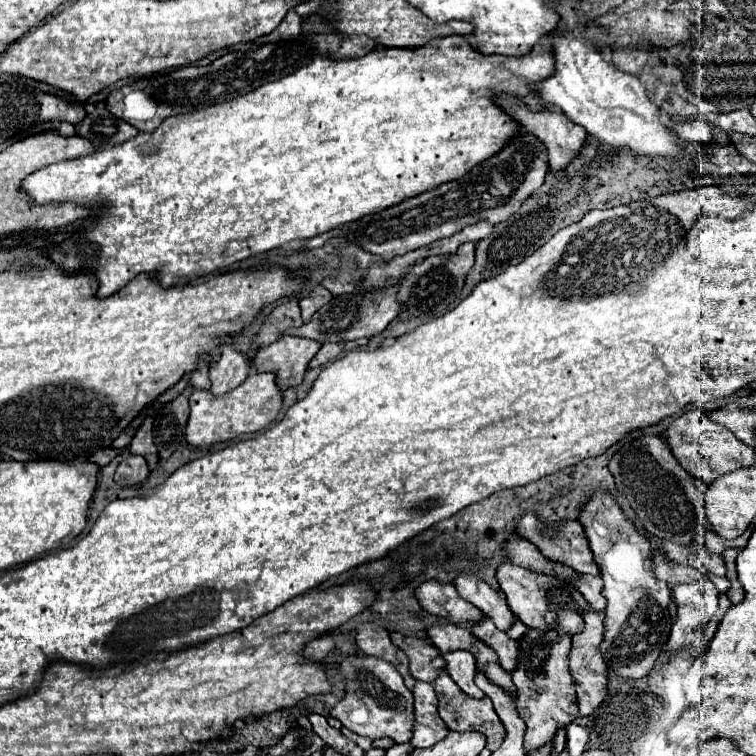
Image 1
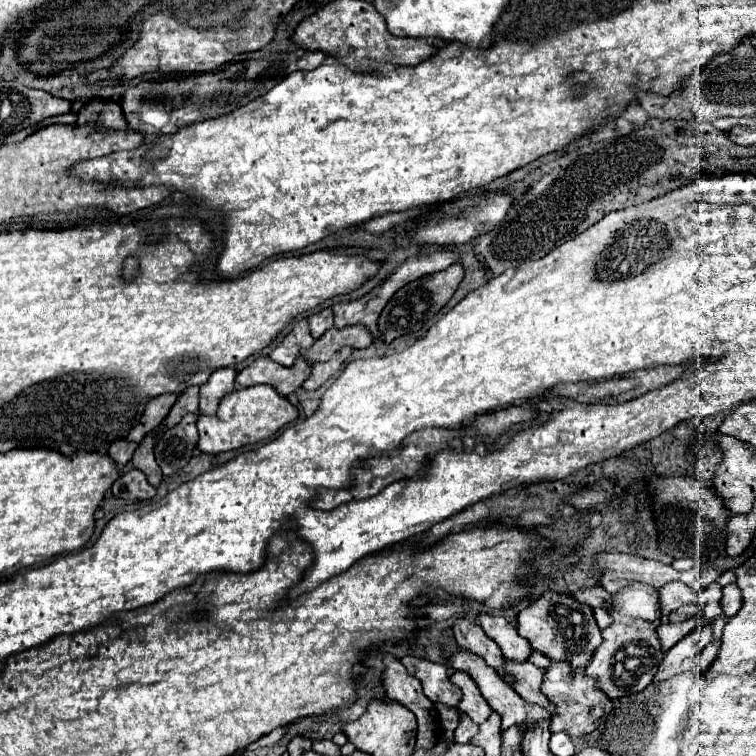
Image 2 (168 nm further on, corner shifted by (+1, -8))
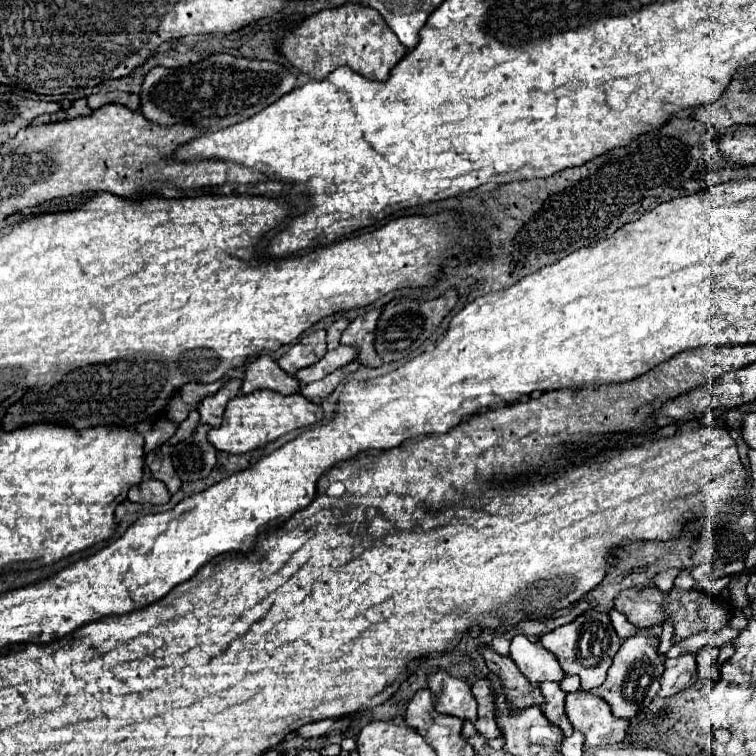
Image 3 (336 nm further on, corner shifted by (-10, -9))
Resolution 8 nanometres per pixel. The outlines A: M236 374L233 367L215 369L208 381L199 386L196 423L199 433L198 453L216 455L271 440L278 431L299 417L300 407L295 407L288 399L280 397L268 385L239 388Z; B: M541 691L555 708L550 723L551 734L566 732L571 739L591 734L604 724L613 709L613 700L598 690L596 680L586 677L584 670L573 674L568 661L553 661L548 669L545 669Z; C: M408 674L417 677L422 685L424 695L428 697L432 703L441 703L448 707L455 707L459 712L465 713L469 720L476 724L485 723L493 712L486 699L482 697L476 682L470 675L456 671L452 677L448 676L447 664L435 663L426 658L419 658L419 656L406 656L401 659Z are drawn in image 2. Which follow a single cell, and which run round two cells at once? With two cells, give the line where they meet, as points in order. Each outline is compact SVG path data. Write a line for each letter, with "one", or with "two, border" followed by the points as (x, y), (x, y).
A: two, border (238, 387), (228, 392), (219, 401), (217, 409), (213, 414), (197, 414)
B: one
C: two, border (448, 678), (460, 692), (460, 700), (457, 707)

